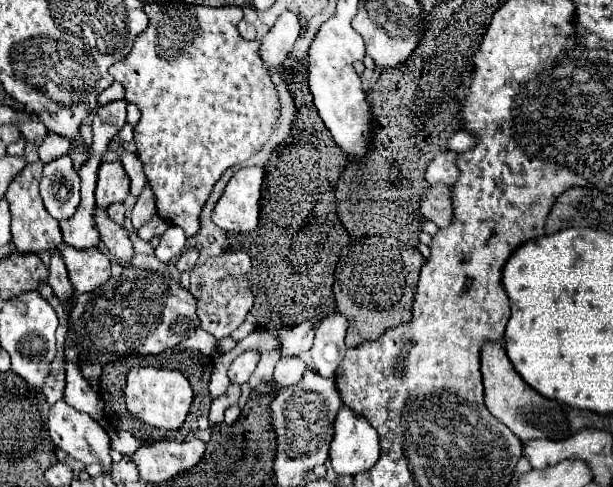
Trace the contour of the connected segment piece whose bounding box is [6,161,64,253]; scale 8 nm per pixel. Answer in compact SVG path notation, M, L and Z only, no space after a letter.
M30 163L26 165L10 183L6 191L6 199L10 203L10 213L12 213L12 243L20 253L42 253L42 251L52 251L56 245L62 245L62 233L58 227L58 221L48 215L48 211L42 205L42 197L38 191L38 183L42 177L42 167L44 163Z

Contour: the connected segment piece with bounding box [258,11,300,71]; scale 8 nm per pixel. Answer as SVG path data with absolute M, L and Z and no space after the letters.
M284 11L274 27L262 37L258 55L268 71L272 71L276 65L284 61L284 57L294 47L296 39L300 37L300 23L294 11Z

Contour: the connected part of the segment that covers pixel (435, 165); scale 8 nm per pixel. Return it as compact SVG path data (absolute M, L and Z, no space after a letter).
M438 153L430 163L428 163L428 169L426 169L426 181L428 183L436 183L436 181L442 181L446 185L452 185L452 181L456 179L456 153Z

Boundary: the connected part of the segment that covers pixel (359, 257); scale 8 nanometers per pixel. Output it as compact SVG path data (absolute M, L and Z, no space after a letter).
M354 237L346 257L340 257L334 273L336 311L348 317L346 345L358 347L364 341L380 337L386 329L410 321L412 303L424 257L418 249L396 241L394 237Z

